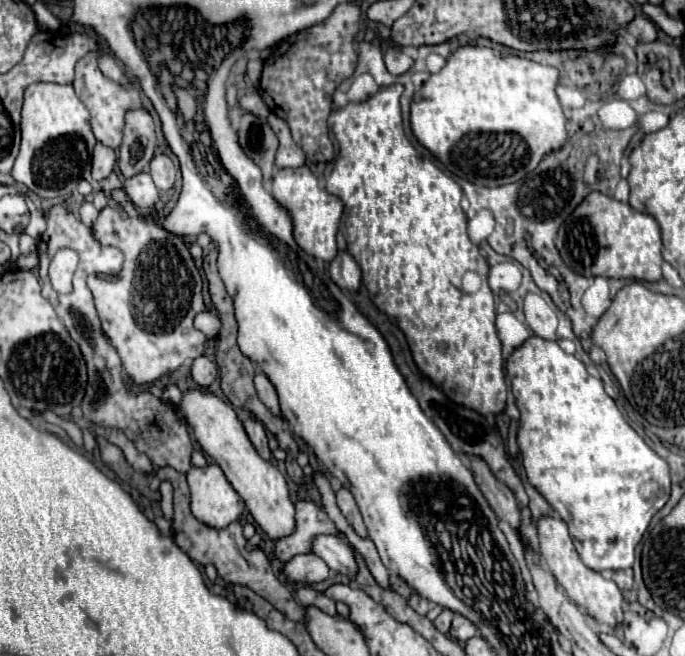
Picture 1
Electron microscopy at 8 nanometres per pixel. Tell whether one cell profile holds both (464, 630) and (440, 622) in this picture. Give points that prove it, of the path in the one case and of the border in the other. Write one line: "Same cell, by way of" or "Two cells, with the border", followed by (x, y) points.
Two cells, with the border (448, 634), (449, 630), (451, 629), (451, 622), (453, 621), (454, 613)

